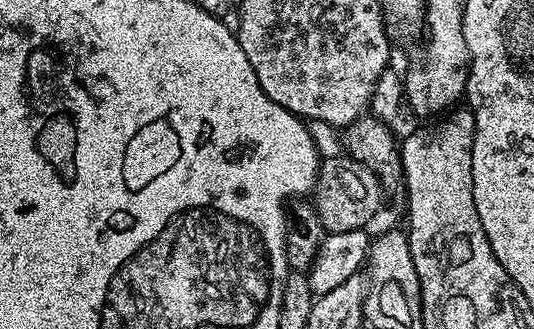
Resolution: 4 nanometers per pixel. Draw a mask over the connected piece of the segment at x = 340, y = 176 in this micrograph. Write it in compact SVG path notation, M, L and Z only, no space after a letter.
M349 157L343 159L323 158L318 165L318 182L312 192L312 200L318 206L317 218L323 228L330 233L344 233L365 228L365 223L374 219L374 214L382 207L384 188L378 174L368 169L360 161Z

